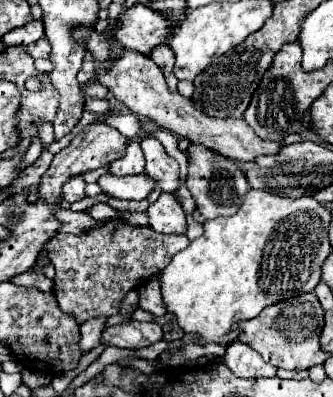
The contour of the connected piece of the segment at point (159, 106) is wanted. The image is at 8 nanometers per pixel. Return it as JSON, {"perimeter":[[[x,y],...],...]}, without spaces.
{"perimeter":[[[124,50],[120,60],[106,74],[98,76],[98,82],[104,84],[132,112],[156,122],[158,126],[162,126],[182,138],[188,138],[190,142],[212,148],[224,156],[238,160],[238,162],[252,162],[258,156],[276,156],[274,152],[280,152],[282,142],[260,140],[260,136],[256,136],[256,132],[252,132],[252,128],[242,118],[232,120],[232,118],[204,116],[204,112],[200,112],[196,108],[196,104],[192,104],[192,98],[182,96],[178,90],[172,92],[166,86],[162,70],[148,56],[144,56],[140,52]]]}

